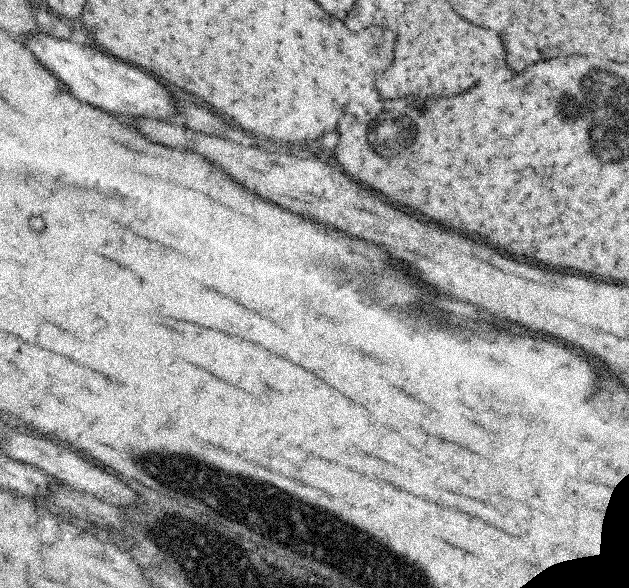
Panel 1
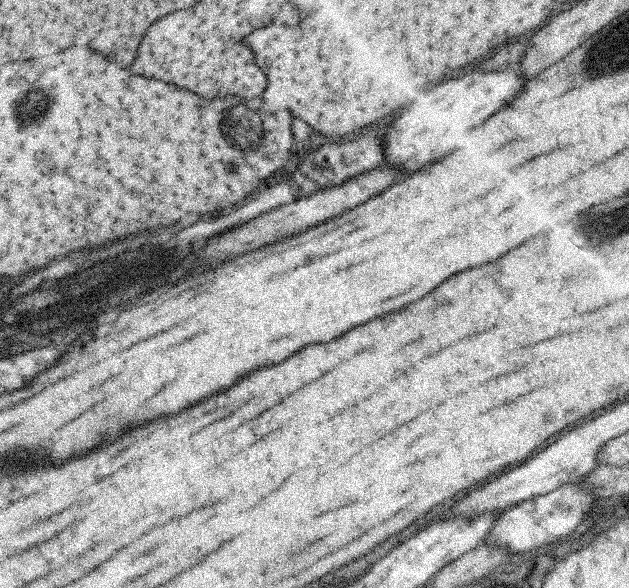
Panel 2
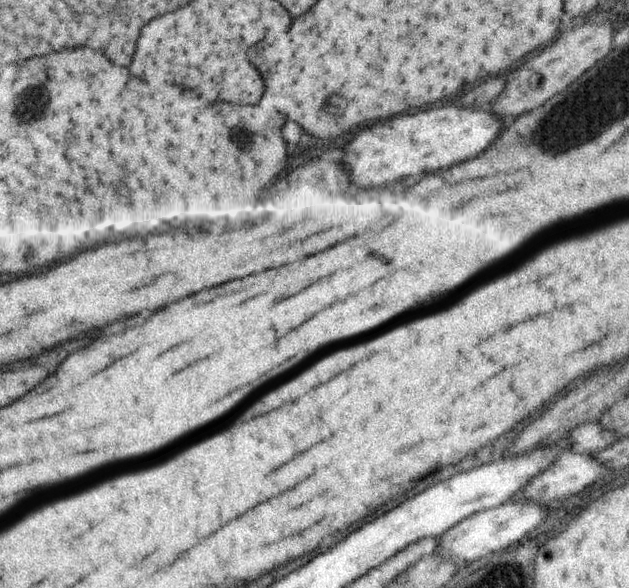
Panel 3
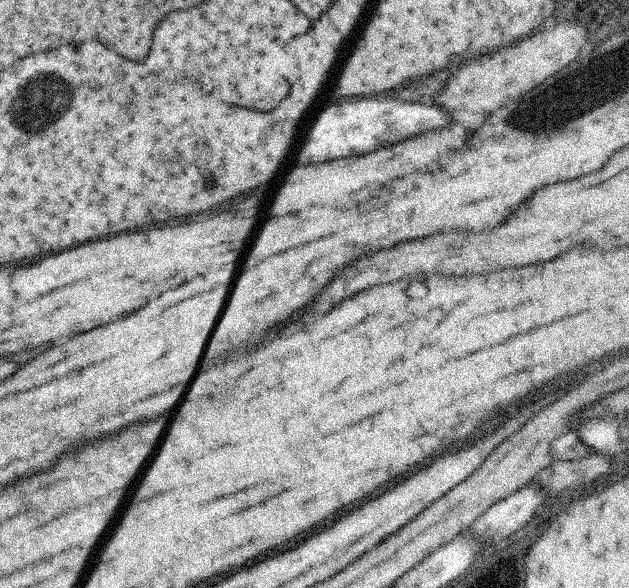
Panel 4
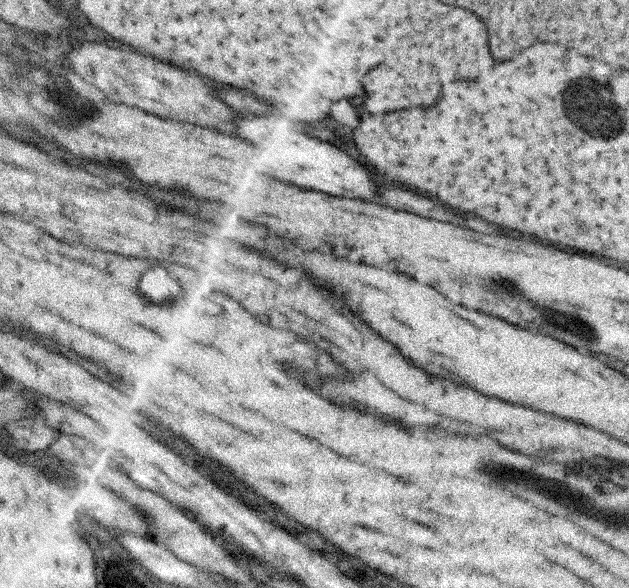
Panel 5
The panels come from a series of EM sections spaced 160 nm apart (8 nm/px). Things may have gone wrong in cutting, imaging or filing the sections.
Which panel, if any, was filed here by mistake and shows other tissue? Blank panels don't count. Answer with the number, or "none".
none

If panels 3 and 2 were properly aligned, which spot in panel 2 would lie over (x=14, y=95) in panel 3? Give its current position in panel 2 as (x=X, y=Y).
(x=24, y=93)

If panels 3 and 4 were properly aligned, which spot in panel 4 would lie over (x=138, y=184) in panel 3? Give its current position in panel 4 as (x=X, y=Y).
(x=154, y=180)

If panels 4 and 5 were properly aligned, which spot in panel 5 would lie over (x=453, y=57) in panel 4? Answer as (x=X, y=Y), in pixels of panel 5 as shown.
(x=167, y=56)

